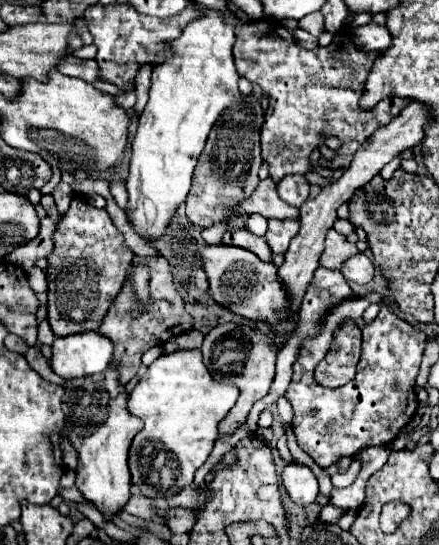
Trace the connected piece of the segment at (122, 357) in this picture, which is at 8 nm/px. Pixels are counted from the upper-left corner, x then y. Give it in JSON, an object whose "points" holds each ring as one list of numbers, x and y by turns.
{"points":[[135,256,133,266,149,268,149,292,151,292,151,296,147,300,147,306,145,306,143,314,139,314,137,318,131,314,131,310,139,304,139,298,135,296,133,284,127,280,123,284,123,288,119,290,119,294,115,296,111,308,107,310,107,314,103,318,103,324,97,330,97,332,105,334,113,340,113,346,115,346,113,364,121,362,121,364,117,364,121,382,129,382,137,374,137,370,141,366,143,352,147,352,151,346,163,344,163,342,167,342,167,340,171,340,171,338,175,338,175,336,179,336,179,334,193,328,193,318,187,314,185,300,181,298,181,294,175,288,169,262,163,256,155,256,155,258]]}

